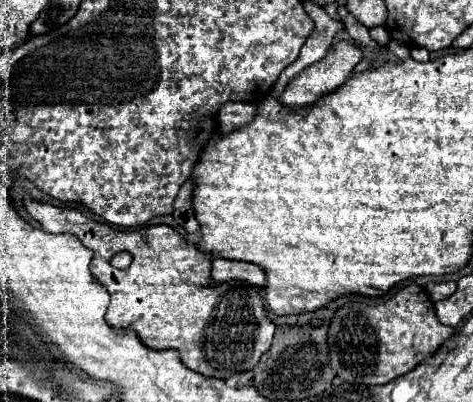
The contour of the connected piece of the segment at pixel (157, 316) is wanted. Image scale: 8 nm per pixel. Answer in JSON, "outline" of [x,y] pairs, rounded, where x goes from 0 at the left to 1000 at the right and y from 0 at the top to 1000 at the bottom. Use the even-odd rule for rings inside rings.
{"outline":[[[63,485],[47,500],[93,575],[148,575],[199,624],[190,669],[199,694],[233,724],[233,764],[224,774],[233,813],[283,823],[326,873],[372,868],[397,918],[457,943],[482,943],[533,918],[554,878],[571,868],[584,813],[562,789],[550,719],[512,699],[457,704],[444,689],[444,634],[393,600],[372,570],[355,560],[254,570],[199,550],[152,515],[89,505]],[[254,624],[279,634],[275,664],[258,674],[233,654]]]}

